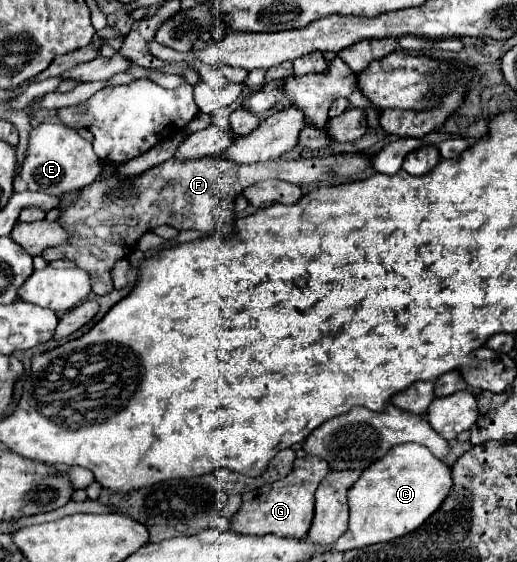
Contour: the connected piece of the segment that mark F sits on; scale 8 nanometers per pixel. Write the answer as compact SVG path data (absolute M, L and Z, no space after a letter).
M353 153L325 157L325 159L295 159L283 161L273 159L255 165L235 165L223 157L203 157L197 161L165 161L147 173L131 179L123 179L117 173L103 181L83 187L77 203L63 209L59 223L71 233L65 245L51 247L43 251L45 261L69 259L75 261L79 269L85 269L93 277L93 293L107 295L113 291L111 269L113 263L123 257L123 243L135 247L139 237L153 231L159 225L171 225L177 231L195 229L203 235L221 233L223 237L233 237L235 233L235 197L243 189L255 185L261 179L281 179L295 185L307 185L321 177L321 173L335 171L337 175L353 175L365 171L369 159Z

